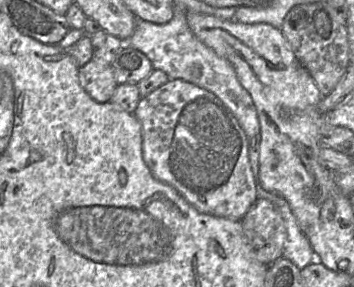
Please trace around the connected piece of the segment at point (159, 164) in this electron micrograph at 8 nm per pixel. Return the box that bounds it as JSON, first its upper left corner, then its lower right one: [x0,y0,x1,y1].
[133,80,257,220]

